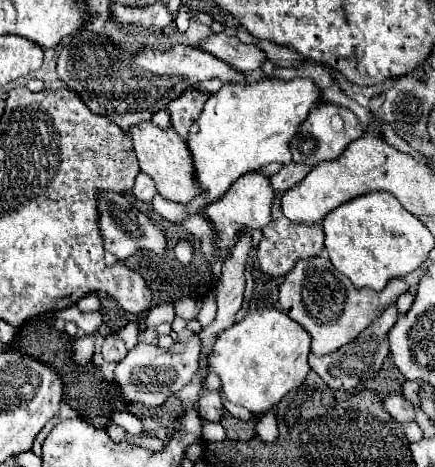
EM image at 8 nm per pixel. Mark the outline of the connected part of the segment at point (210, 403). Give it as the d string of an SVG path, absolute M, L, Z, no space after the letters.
M200 392L198 416L212 422L220 422L220 418L224 416L224 404L220 392Z

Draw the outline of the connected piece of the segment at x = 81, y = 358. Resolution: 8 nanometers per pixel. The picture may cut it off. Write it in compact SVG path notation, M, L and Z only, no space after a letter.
M88 334L84 338L76 338L76 342L74 342L74 360L78 364L86 364L86 362L90 362L92 356L94 356L94 336Z

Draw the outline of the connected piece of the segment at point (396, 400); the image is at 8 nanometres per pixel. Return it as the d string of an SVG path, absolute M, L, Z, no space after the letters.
M392 392L384 398L384 406L386 410L396 416L396 422L408 422L408 420L414 420L414 410L412 410L412 404L404 398L404 394L400 392Z

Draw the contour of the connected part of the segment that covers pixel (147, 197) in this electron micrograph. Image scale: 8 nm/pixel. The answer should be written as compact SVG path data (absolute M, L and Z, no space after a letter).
M138 174L136 176L136 182L134 182L134 188L132 188L132 194L142 200L142 202L152 202L154 194L156 194L156 188L154 188L154 182L148 174Z

